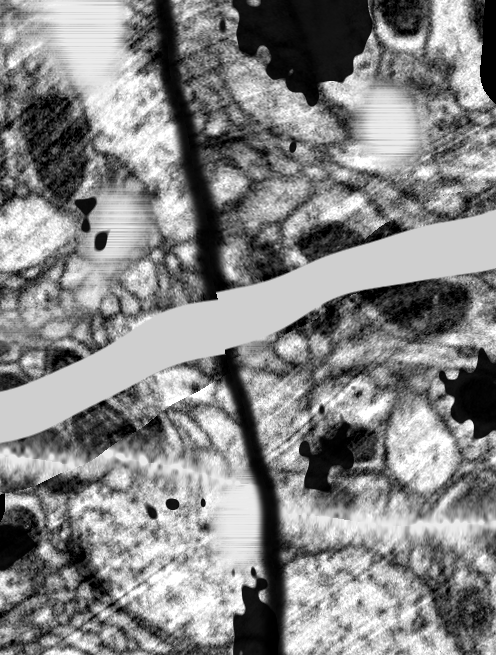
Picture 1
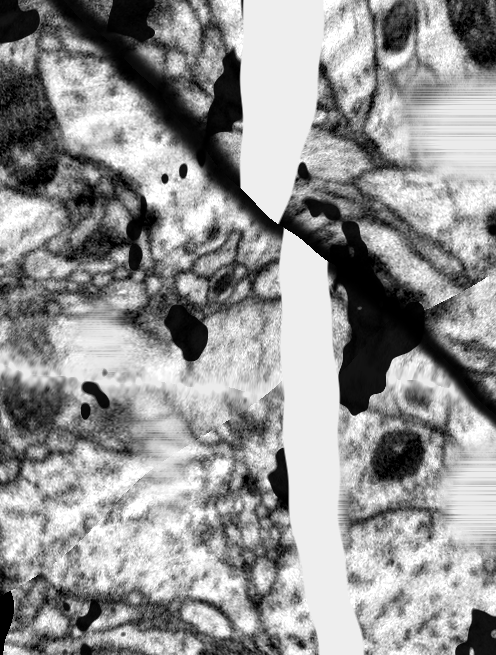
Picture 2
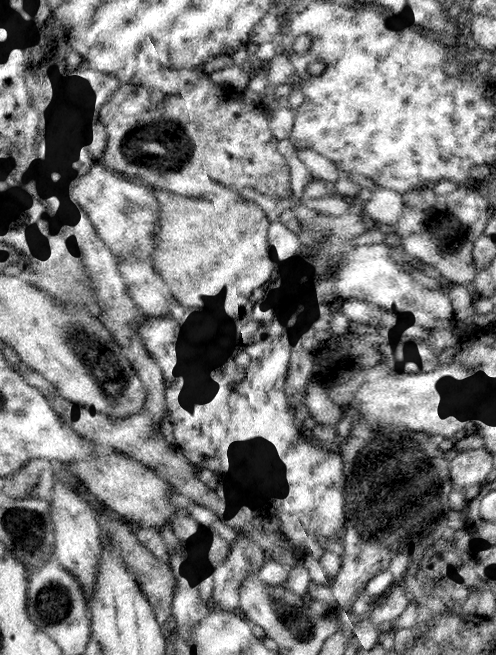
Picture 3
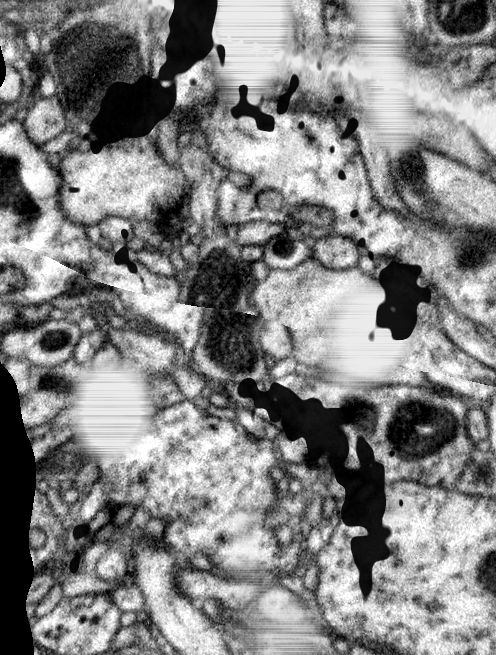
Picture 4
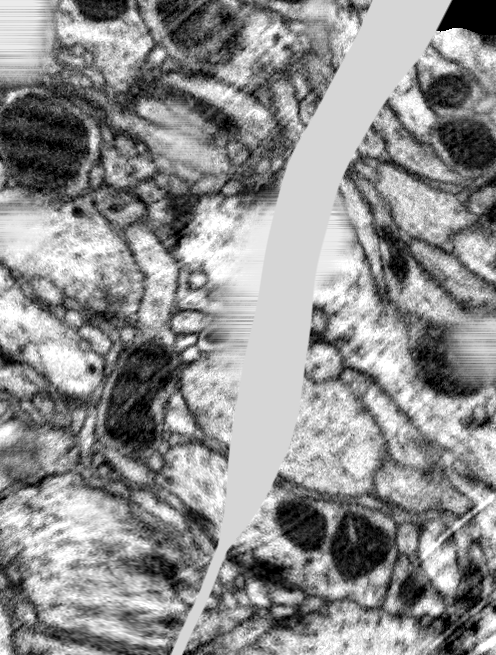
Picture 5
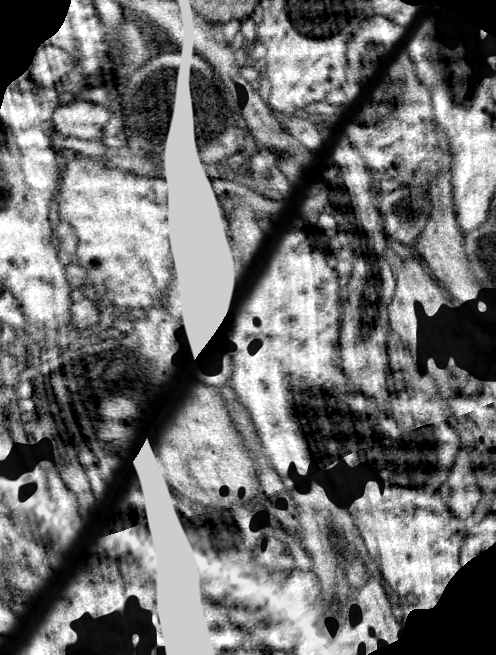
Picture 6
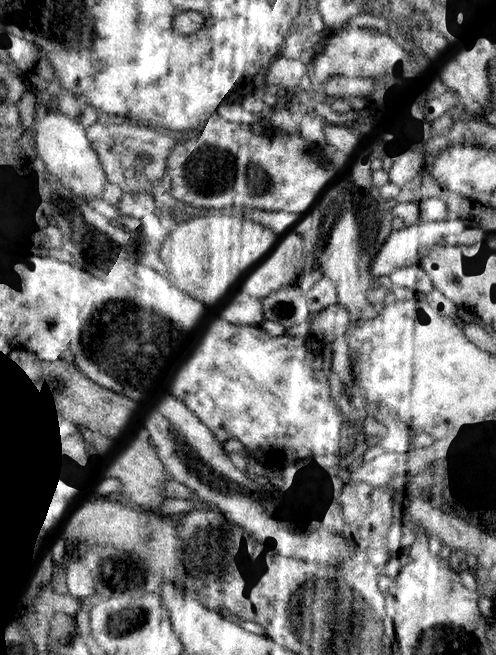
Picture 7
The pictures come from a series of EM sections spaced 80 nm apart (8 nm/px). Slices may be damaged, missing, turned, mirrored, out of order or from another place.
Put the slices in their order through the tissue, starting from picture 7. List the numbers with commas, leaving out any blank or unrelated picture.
7, 6, 5, 4, 3, 2, 1

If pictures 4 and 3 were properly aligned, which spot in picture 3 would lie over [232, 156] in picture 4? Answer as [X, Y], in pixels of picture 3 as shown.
[266, 408]

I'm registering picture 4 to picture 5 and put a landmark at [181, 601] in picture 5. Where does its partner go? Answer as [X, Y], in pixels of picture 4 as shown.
[276, 509]

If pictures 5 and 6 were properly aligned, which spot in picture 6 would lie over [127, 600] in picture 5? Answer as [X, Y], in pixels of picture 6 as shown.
[26, 560]

